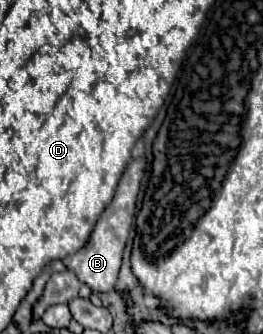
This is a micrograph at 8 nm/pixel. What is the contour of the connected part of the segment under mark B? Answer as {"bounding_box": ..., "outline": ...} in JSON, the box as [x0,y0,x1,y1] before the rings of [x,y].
{"bounding_box":[61,158,145,292],"outline":[[[145,158],[133,160],[129,164],[129,168],[125,170],[125,174],[121,176],[115,196],[109,202],[109,206],[105,208],[105,212],[99,216],[87,244],[77,250],[71,256],[65,256],[61,262],[67,266],[67,270],[75,272],[75,276],[87,284],[93,292],[111,292],[119,274],[119,266],[121,266],[121,258],[123,258],[123,248],[127,244],[129,238],[129,228],[135,216],[135,204],[137,204],[137,192],[139,192],[139,184],[143,178],[143,168],[145,168]]]}

